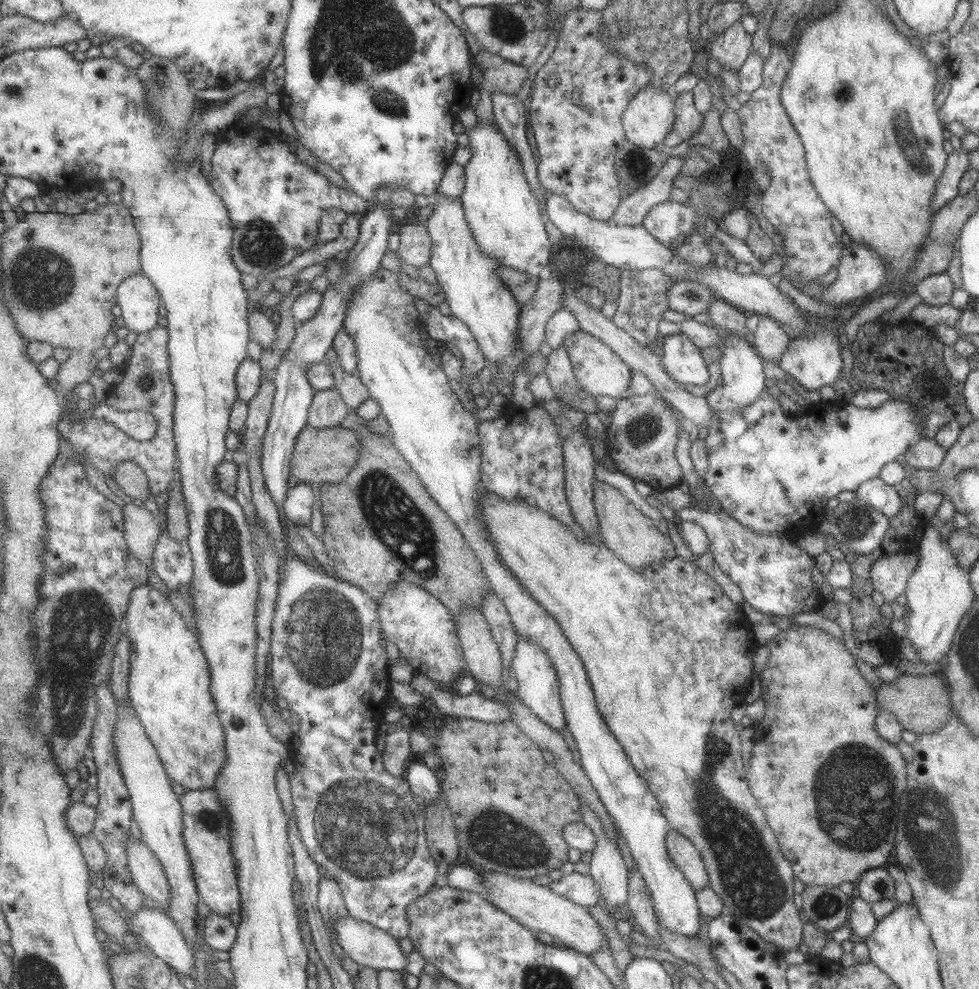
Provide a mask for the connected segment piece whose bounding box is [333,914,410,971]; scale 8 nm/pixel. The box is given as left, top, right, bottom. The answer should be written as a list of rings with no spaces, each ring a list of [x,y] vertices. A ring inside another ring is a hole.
[[[352,914],[348,918],[340,918],[339,924],[333,930],[337,932],[336,937],[338,937],[340,945],[346,949],[347,954],[360,966],[374,967],[379,971],[388,969],[405,971],[408,964],[410,964],[410,957],[402,950],[399,938],[368,922],[356,920]]]

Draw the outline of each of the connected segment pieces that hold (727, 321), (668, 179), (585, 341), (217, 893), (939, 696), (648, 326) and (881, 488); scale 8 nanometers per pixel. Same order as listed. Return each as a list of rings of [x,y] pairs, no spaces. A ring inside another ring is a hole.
[[[716,298],[713,304],[708,306],[707,313],[709,323],[721,331],[725,329],[732,333],[738,333],[738,335],[751,338],[750,329],[746,325],[749,315],[747,312],[742,312],[722,299]]]
[[[670,157],[658,175],[641,188],[634,190],[620,202],[619,209],[615,211],[610,220],[619,226],[643,225],[646,216],[651,209],[658,204],[671,201],[670,193],[673,189],[673,181],[681,174],[686,157]]]
[[[578,330],[576,334],[572,334],[566,340],[564,347],[570,351],[570,356],[574,361],[576,380],[586,392],[595,397],[611,396],[620,401],[631,397],[628,388],[631,388],[633,394],[635,393],[631,379],[634,374],[631,372],[630,366],[610,346],[606,346],[600,338]]]
[[[214,789],[186,791],[182,798],[184,823],[186,823],[184,837],[194,861],[196,881],[198,881],[202,899],[218,914],[232,916],[234,912],[242,913],[242,887],[240,887],[238,861],[234,855],[234,843],[232,843],[234,821],[220,798],[221,795]]]
[[[937,674],[900,675],[893,682],[884,682],[875,689],[877,710],[891,713],[905,729],[917,735],[940,731],[948,722],[953,702],[948,686]]]
[[[660,268],[644,270],[621,270],[620,272],[620,299],[617,301],[617,312],[612,322],[625,330],[636,342],[651,346],[652,342],[660,336],[658,323],[662,314],[669,310],[668,289],[678,280],[664,274]]]
[[[879,476],[860,484],[855,491],[857,498],[864,500],[888,518],[898,515],[902,509],[903,499],[896,486],[884,482]]]

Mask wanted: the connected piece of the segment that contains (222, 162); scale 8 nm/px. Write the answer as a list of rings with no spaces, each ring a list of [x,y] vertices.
[[[242,120],[238,126],[232,124],[230,129],[217,134],[216,138],[213,169],[207,173],[207,178],[231,211],[236,230],[233,254],[236,264],[244,273],[262,279],[313,250],[318,243],[324,214],[329,209],[340,208],[350,215],[365,215],[372,208],[368,200],[351,188],[346,190],[336,186],[328,176],[320,174],[320,170],[308,166],[308,162],[304,162],[304,158],[300,158],[300,154],[289,146],[288,136],[274,126]]]

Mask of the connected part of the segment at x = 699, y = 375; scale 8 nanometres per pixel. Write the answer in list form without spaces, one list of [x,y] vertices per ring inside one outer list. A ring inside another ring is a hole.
[[[674,333],[667,337],[664,336],[664,356],[663,365],[668,374],[682,385],[691,385],[693,390],[700,391],[704,385],[708,386],[711,373],[708,370],[708,363],[702,356],[701,349],[696,346],[690,338],[682,333]]]

